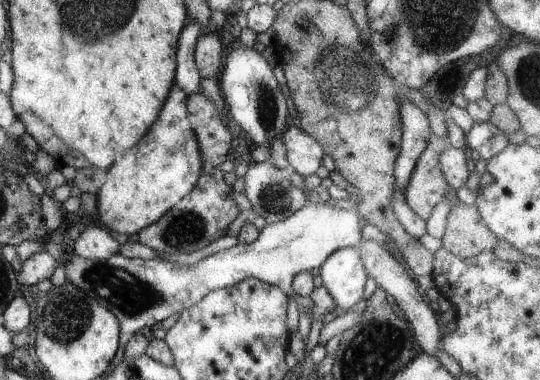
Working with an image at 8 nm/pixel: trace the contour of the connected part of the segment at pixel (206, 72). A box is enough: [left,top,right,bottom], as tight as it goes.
[195,32,224,78]

